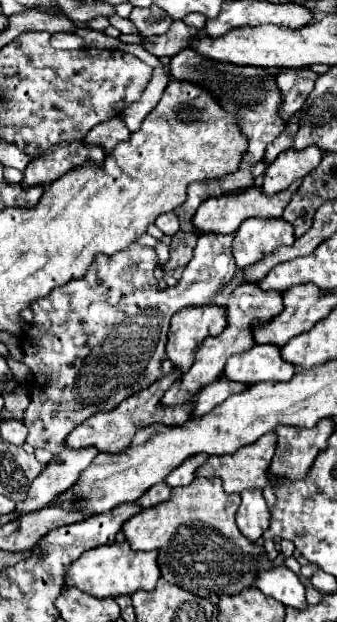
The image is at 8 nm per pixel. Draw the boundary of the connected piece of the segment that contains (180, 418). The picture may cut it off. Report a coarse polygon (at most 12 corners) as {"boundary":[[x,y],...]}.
{"boundary":[[179,370],[87,418],[69,434],[69,450],[119,454],[137,430],[181,426],[185,406],[159,404]]}

